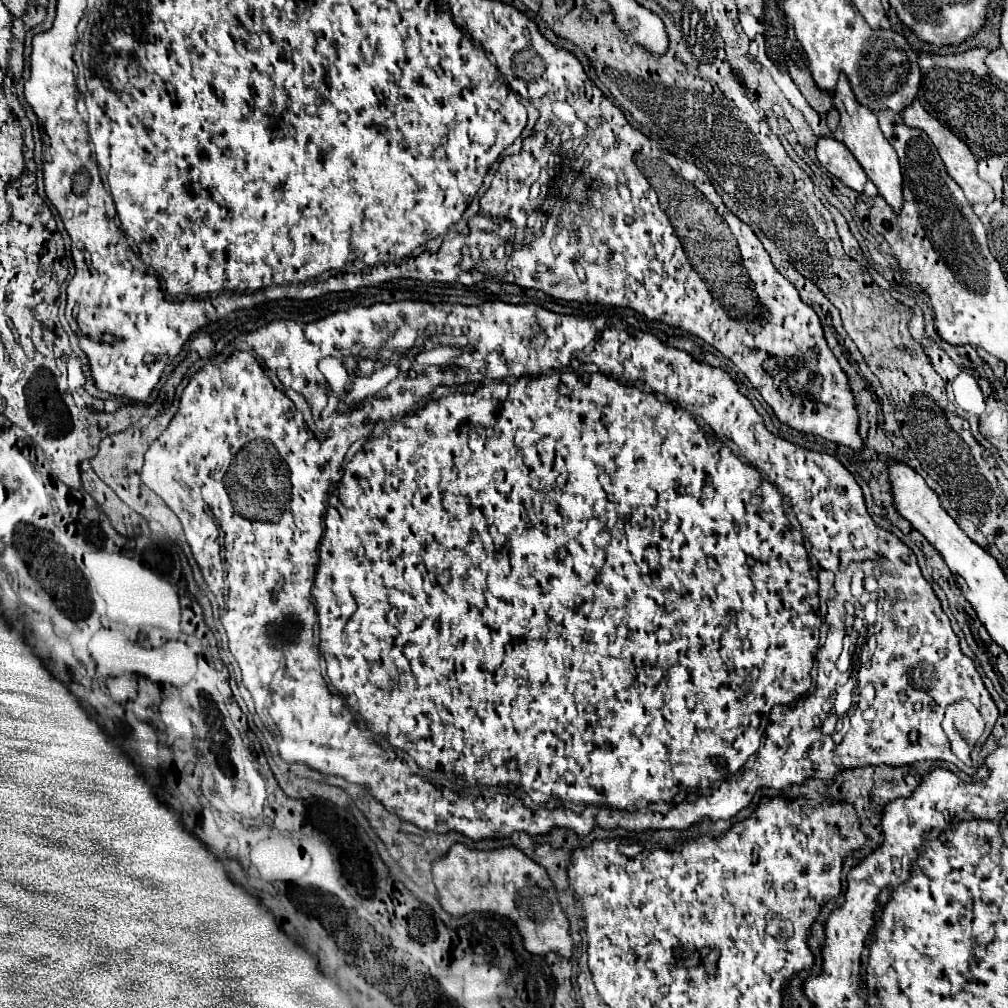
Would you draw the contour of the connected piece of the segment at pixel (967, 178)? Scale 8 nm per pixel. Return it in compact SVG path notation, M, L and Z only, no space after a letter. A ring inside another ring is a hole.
M914 101L906 109L906 113L902 113L902 117L904 117L904 123L908 127L918 127L918 129L922 129L932 139L932 143L936 145L936 149L938 149L938 153L942 157L942 163L944 163L948 175L960 185L960 189L964 191L964 195L966 195L966 199L968 199L970 205L974 205L974 203L992 203L994 201L992 187L988 187L988 183L984 183L978 177L978 173L976 173L976 159L974 159L972 151L960 139L956 139L956 135L952 135L946 127L942 127L930 113L926 113L926 109L920 105L920 101Z

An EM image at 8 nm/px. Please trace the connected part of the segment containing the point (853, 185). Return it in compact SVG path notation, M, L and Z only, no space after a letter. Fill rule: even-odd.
M822 137L816 143L816 157L830 175L840 179L846 187L862 193L868 179L860 163L854 161L854 155L844 147L844 143L834 137Z

